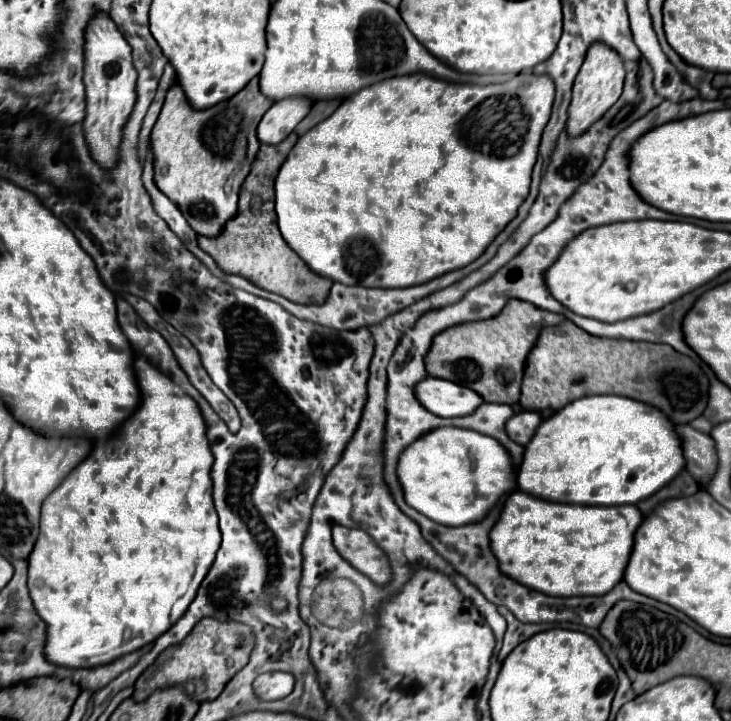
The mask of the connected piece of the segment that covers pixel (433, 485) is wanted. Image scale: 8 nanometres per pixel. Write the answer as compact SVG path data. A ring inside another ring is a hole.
M454 426L430 430L408 444L398 458L396 472L404 500L420 514L446 526L482 520L502 494L516 490L516 472L508 452L490 436Z

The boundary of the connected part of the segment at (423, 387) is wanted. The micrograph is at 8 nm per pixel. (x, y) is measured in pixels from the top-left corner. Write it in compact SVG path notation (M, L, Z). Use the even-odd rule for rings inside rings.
M426 376L424 380L420 380L414 386L414 394L428 412L442 418L468 416L482 404L482 398L478 398L474 390L434 376Z

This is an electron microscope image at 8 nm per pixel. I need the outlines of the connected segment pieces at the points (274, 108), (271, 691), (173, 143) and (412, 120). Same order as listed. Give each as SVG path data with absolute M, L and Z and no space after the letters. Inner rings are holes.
M290 96L274 102L262 116L258 124L258 140L262 144L282 142L296 124L310 112L312 100L304 96Z
M266 672L256 678L254 688L262 700L280 700L292 692L294 676L290 672Z
M170 86L166 92L166 100L160 110L160 116L152 128L150 142L154 146L154 180L160 186L160 190L182 210L182 214L186 216L186 220L190 222L196 234L204 234L204 236L218 234L218 230L222 230L222 226L230 218L234 218L238 210L238 192L246 174L250 172L252 162L248 160L248 138L246 138L248 130L244 132L244 128L240 128L240 122L234 122L234 120L244 120L240 118L240 106L244 110L246 104L248 102L240 104L240 94L236 94L228 102L220 102L206 110L194 110L188 106L188 100L182 88ZM228 142L238 142L242 146L238 146L236 152L234 154L230 152L228 156L226 154Z
M406 74L396 78L386 78L376 82L374 86L362 88L360 92L348 96L332 116L316 124L312 130L302 134L294 148L290 150L286 162L282 164L276 178L276 212L278 226L286 240L286 244L320 276L330 278L332 282L348 284L348 286L378 286L378 288L402 288L416 286L422 282L430 282L430 278L442 276L446 272L458 270L470 262L474 262L490 242L504 230L504 226L516 216L520 204L526 200L530 192L530 174L536 164L538 144L546 122L550 120L554 102L554 82L546 74L518 74L502 84L450 84L428 74ZM514 134L514 144L518 152L514 156L500 156L494 150L502 146L504 136Z

